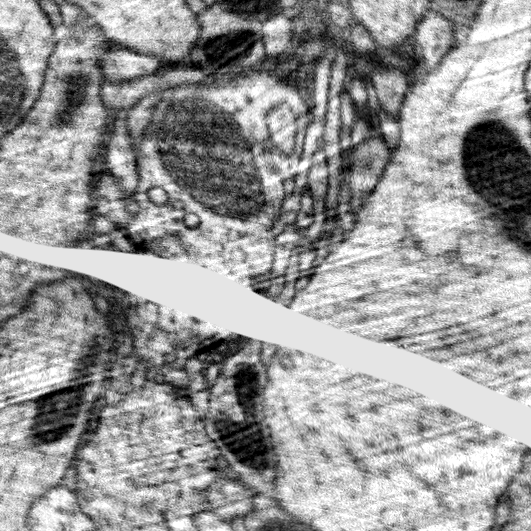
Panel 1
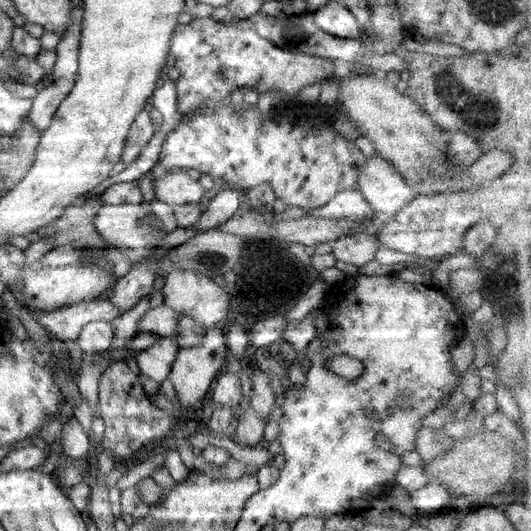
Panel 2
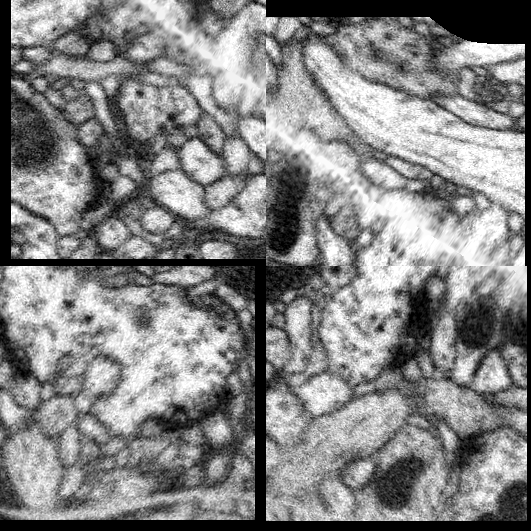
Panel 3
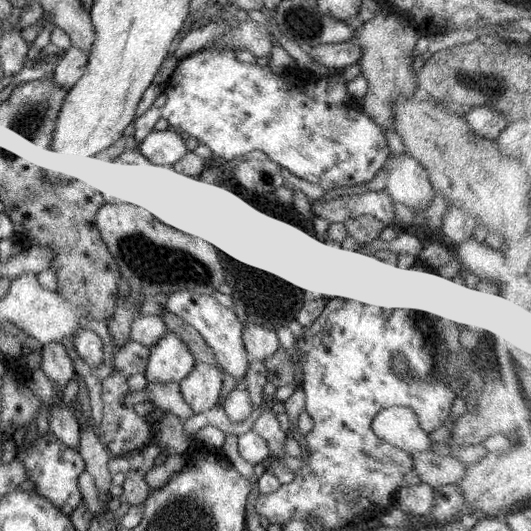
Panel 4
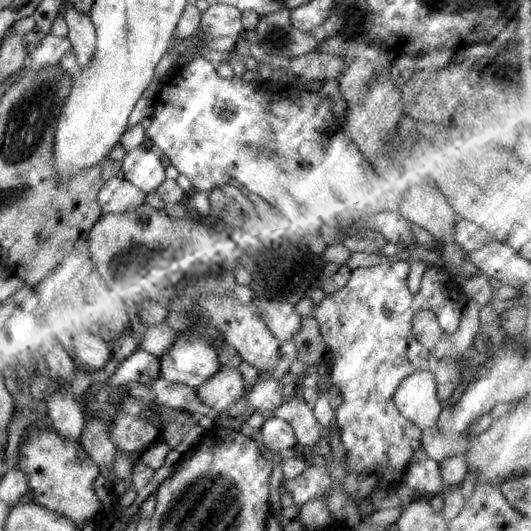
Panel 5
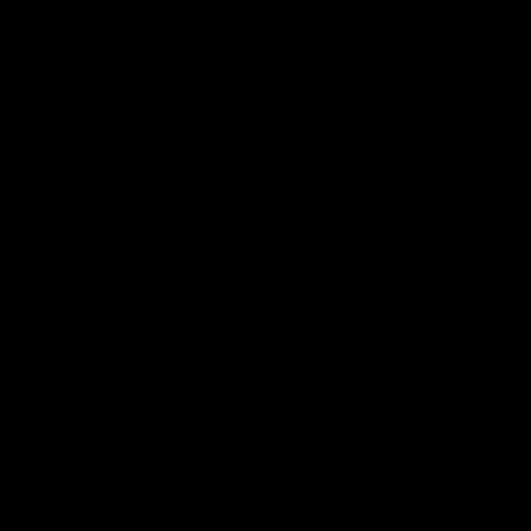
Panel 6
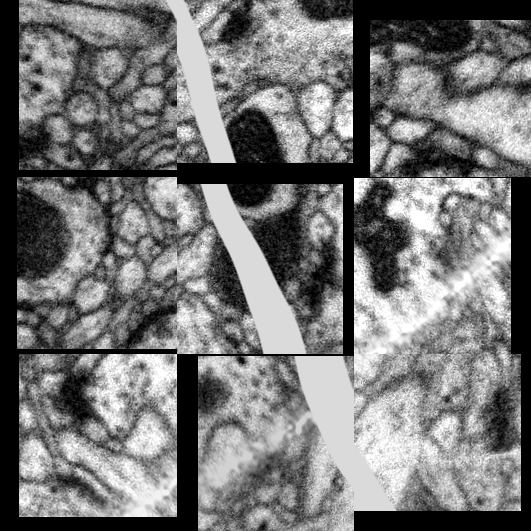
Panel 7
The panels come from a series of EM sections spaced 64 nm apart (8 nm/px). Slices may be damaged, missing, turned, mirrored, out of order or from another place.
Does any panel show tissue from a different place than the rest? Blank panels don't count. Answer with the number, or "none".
1

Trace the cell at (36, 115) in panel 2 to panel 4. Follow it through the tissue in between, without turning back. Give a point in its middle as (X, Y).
(70, 69)

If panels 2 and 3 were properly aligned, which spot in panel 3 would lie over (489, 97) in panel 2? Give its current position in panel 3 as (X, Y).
(400, 500)

